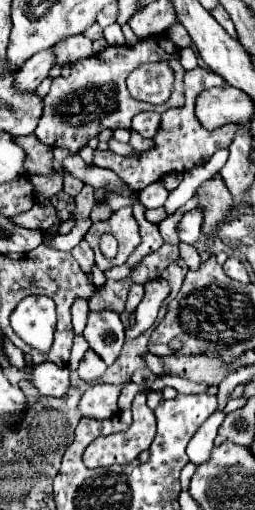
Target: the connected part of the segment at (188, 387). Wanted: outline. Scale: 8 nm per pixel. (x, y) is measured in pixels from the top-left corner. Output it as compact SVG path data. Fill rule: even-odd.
M163 375L158 378L150 387L151 390L163 390L172 387L182 394L201 394L205 393L210 387L208 383L195 383L178 376Z

